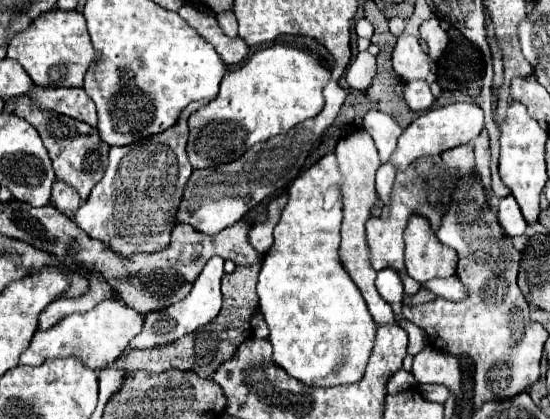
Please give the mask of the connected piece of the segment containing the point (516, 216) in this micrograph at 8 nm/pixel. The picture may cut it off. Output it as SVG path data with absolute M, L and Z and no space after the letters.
M512 195L500 199L500 203L498 203L498 223L508 237L524 235L528 223L526 223L522 211L518 211L518 203Z

